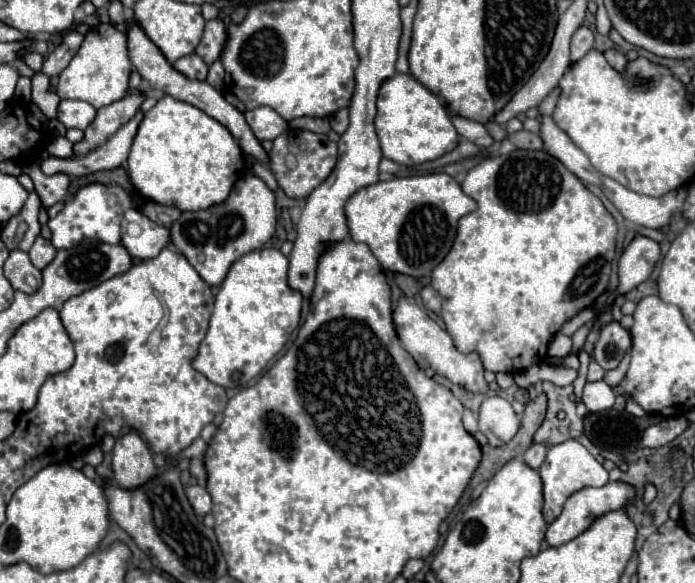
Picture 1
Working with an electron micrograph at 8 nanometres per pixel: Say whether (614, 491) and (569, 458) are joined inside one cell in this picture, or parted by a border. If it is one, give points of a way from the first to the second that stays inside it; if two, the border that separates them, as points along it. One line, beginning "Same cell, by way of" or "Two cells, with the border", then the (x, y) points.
Two cells, with the border (548, 525), (559, 517), (567, 498), (571, 494), (583, 488), (605, 486), (610, 481)

